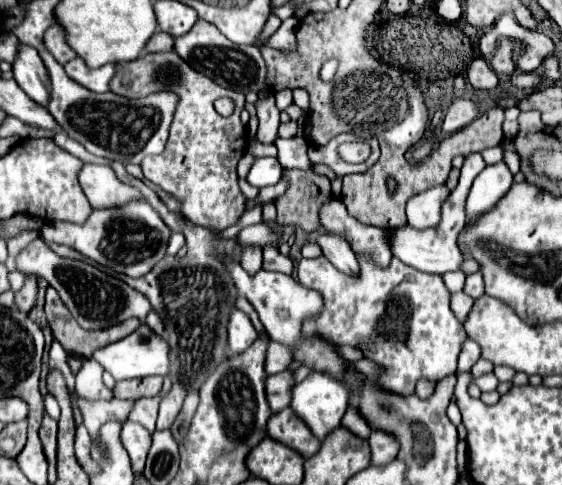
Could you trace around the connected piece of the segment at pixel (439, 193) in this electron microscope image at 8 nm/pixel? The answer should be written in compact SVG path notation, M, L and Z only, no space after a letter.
M446 186L430 188L428 192L416 194L408 200L408 224L414 230L436 228L442 218L442 204L446 202L450 190Z

